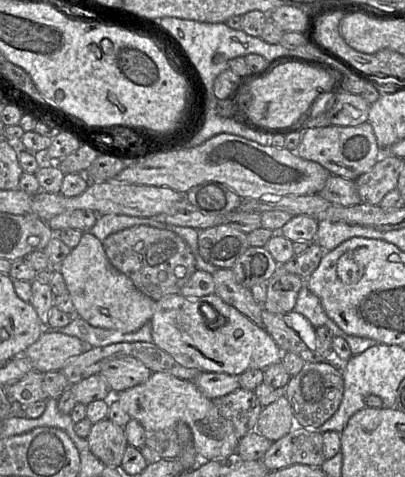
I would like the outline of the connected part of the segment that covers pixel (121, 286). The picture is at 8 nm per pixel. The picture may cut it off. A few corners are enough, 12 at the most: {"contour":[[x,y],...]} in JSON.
{"contour":[[84,232],[58,266],[75,311],[134,332],[156,301]]}

